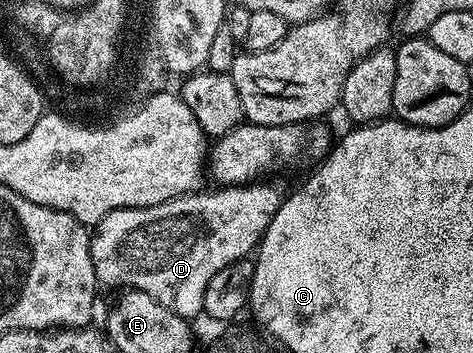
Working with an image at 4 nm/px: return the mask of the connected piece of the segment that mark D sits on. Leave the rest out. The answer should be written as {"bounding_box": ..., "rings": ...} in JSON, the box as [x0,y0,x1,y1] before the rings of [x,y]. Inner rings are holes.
{"bounding_box":[89,180,283,320],"rings":[[[265,180],[213,189],[217,190],[206,189],[184,194],[182,198],[173,198],[158,206],[134,206],[131,210],[116,210],[108,214],[97,223],[89,240],[98,283],[102,287],[121,286],[147,292],[147,296],[186,320],[200,315],[205,309],[203,296],[207,292],[207,284],[211,284],[211,276],[227,268],[227,264],[249,258],[256,251],[283,201],[280,188],[268,186]]]}

